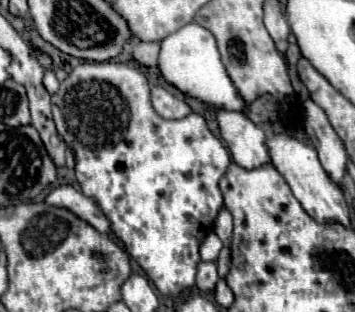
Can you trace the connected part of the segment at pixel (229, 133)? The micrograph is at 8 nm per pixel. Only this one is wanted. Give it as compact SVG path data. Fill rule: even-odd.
M218 112L220 134L234 158L234 162L246 170L270 164L270 152L266 150L266 132L262 126L250 122L242 112Z

